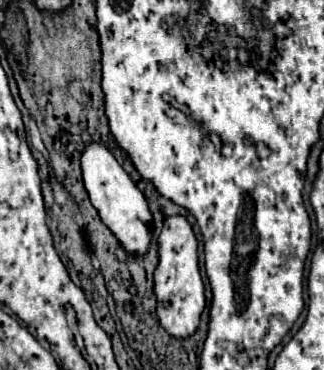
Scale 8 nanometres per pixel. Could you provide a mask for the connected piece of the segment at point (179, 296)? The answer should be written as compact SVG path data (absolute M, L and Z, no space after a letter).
M171 215L165 219L163 231L159 235L159 267L155 271L155 297L157 297L157 315L175 337L189 337L197 331L201 323L201 313L205 311L205 287L197 267L199 243L193 233L191 223L183 215Z

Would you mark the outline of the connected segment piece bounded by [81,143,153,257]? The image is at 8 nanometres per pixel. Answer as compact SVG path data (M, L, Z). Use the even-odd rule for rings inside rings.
M99 143L87 145L87 149L81 155L81 169L83 169L85 189L89 193L93 207L99 211L101 221L113 231L113 235L119 239L121 247L129 255L145 257L151 247L151 237L153 237L147 223L153 223L153 215L149 211L149 205L147 205L143 193L137 189L133 179L115 161L115 157Z

